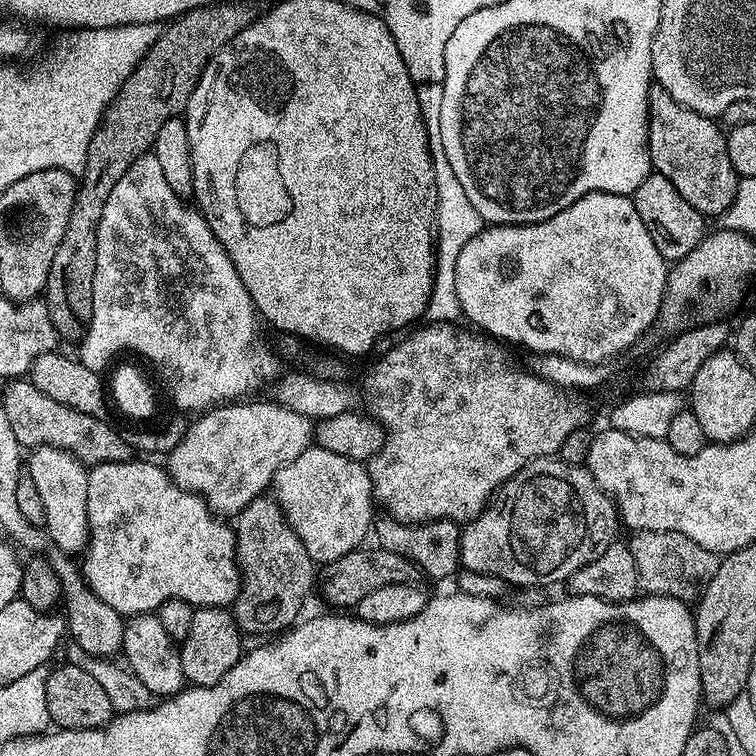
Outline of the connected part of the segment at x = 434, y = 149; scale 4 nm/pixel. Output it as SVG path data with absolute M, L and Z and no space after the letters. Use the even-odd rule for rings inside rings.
M431 134L428 137L428 148L432 154L432 168L435 170L436 215L434 228L436 231L436 266L433 269L431 298L427 302L425 317L431 323L453 323L460 315L460 303L455 289L455 267L458 256L470 238L481 231L484 221L478 210L470 203L462 184L455 177L454 170L447 161L446 150L443 149L442 134Z

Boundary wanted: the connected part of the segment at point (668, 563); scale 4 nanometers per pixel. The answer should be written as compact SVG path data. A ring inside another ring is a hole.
M637 532L631 539L630 547L640 588L653 596L673 596L676 600L695 601L710 578L714 578L720 565L721 557L717 553L698 546L698 542L677 532Z

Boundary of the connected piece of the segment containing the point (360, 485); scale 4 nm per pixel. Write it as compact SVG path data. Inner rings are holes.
M318 446L307 448L294 462L276 472L274 495L284 517L302 538L310 558L323 566L357 551L374 528L374 497L368 469L359 460L330 454Z

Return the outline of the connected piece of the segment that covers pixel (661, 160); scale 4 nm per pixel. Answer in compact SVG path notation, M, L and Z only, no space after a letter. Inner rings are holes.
M653 83L648 91L648 153L653 169L661 172L663 176L668 176L670 182L674 182L674 190L678 190L678 194L682 194L682 198L686 198L686 202L690 202L690 206L694 206L694 210L698 210L705 218L723 217L724 211L736 197L738 177L734 166L730 166L727 141L725 129L713 117L703 116L674 102L674 98L670 98L670 94L662 85Z

